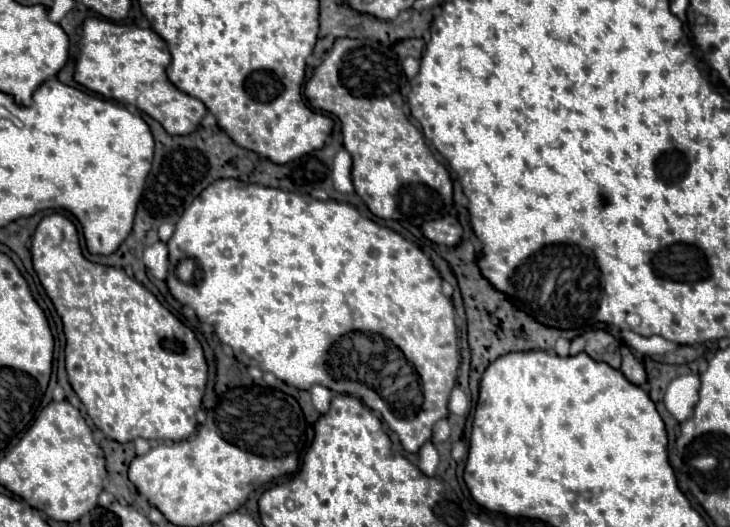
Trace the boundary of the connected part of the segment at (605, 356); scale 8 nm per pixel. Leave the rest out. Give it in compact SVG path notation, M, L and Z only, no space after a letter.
M592 330L572 340L570 344L570 356L576 356L580 352L586 352L596 362L606 362L608 366L620 370L620 342L604 332L604 330Z

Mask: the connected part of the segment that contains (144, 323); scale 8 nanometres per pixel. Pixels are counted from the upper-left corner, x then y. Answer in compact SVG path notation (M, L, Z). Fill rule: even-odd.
M50 214L40 220L30 252L40 284L64 324L68 382L96 428L116 442L132 442L134 438L186 440L195 433L195 414L202 404L208 366L194 332L170 314L142 284L126 276L124 270L84 260L76 226L62 214Z

